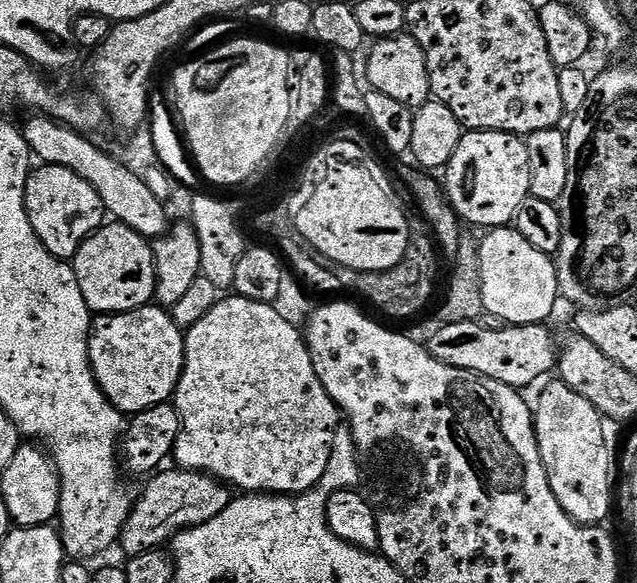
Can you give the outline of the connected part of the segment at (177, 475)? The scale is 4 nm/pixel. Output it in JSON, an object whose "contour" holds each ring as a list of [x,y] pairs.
{"contour":[[[160,469],[147,480],[144,492],[133,502],[132,511],[124,522],[124,528],[118,540],[119,550],[131,557],[138,553],[146,553],[163,548],[173,537],[189,527],[206,525],[206,521],[214,521],[222,509],[232,503],[234,491],[229,484],[221,483],[203,471]]]}

